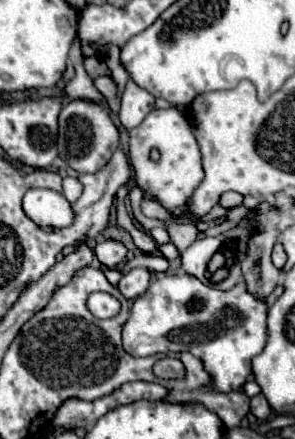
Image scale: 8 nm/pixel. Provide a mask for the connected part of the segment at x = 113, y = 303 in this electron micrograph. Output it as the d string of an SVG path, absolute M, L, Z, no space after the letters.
M92 293L86 301L90 313L98 319L110 319L114 315L118 315L120 311L120 301L116 297L112 297L110 293Z

